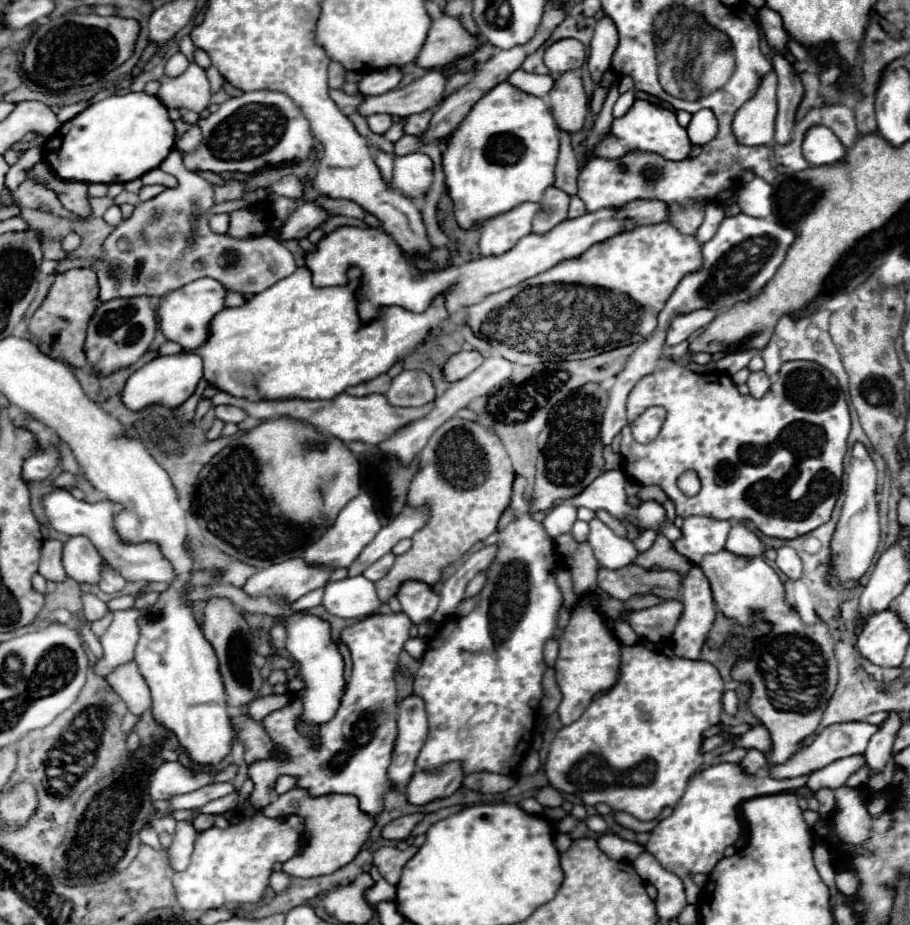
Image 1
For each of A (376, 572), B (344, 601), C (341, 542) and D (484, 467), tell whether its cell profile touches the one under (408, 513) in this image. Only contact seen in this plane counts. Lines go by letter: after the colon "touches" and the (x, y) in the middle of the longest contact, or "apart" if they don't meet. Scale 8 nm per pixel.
A: touches (375, 561)
B: touches (354, 575)
C: touches (365, 546)
D: touches (428, 516)

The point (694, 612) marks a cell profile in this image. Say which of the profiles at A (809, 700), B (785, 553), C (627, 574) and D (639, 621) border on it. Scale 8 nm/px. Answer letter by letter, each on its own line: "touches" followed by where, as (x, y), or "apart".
A: touches (709, 587)
B: apart
C: touches (680, 588)
D: touches (678, 619)

